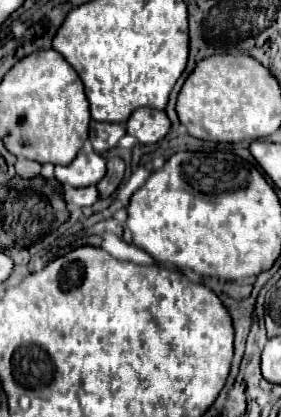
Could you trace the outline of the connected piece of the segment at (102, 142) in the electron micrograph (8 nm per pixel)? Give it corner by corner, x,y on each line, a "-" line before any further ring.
94,121
90,127
90,143
96,149
96,153
110,151
116,147
120,137
126,135
126,129
122,123
98,123

